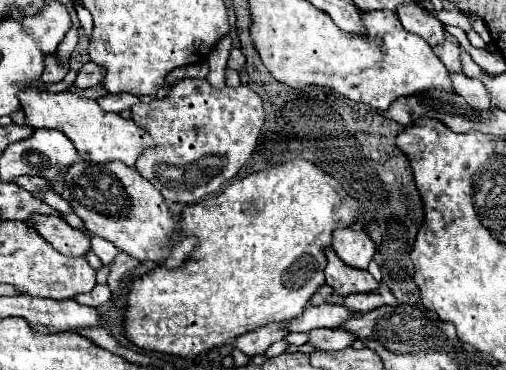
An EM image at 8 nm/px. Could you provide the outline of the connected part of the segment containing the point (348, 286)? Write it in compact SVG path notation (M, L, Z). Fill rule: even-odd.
M326 247L326 259L328 265L324 269L326 275L326 285L330 285L332 289L339 295L352 295L354 293L370 293L378 289L378 281L362 269L354 269L348 267L346 263L342 263L338 259L338 255L332 251L332 247Z

